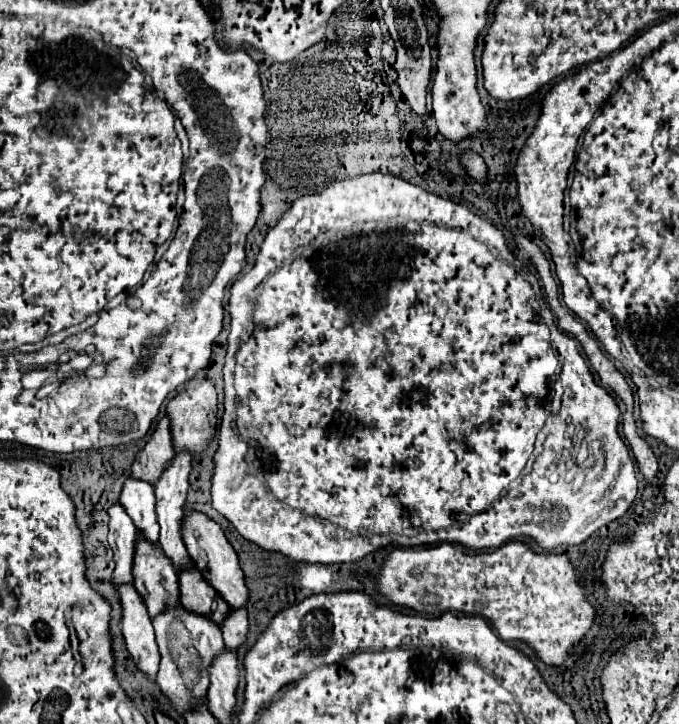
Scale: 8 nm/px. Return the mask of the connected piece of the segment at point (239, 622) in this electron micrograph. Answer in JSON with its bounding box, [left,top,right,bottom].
[223,610,247,650]

